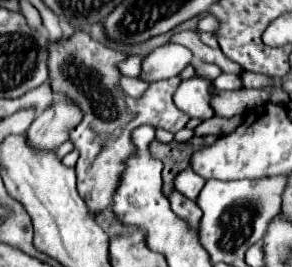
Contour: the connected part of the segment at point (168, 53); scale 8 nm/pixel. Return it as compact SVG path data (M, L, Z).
M167 43L163 47L157 47L149 57L143 59L139 79L155 83L177 77L191 63L191 59L193 55L187 47L177 47L177 43Z

